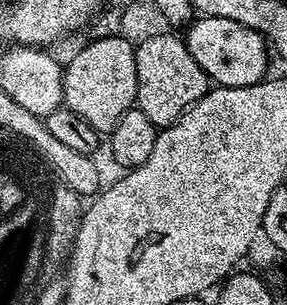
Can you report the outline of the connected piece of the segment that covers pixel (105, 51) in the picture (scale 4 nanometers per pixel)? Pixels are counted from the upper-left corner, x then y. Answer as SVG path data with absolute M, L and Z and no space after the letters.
M125 36L90 40L64 66L64 108L70 109L81 121L86 121L97 133L108 135L119 119L137 100L137 76L135 75L135 45Z

